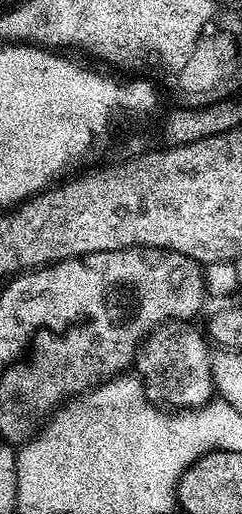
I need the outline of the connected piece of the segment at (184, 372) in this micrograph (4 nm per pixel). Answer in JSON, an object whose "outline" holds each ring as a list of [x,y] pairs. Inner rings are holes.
{"outline":[[[195,331],[162,335],[150,338],[137,356],[137,375],[143,381],[148,401],[160,409],[170,409],[175,413],[201,408],[212,402],[216,390],[211,372],[213,355],[207,352],[208,340]]]}

